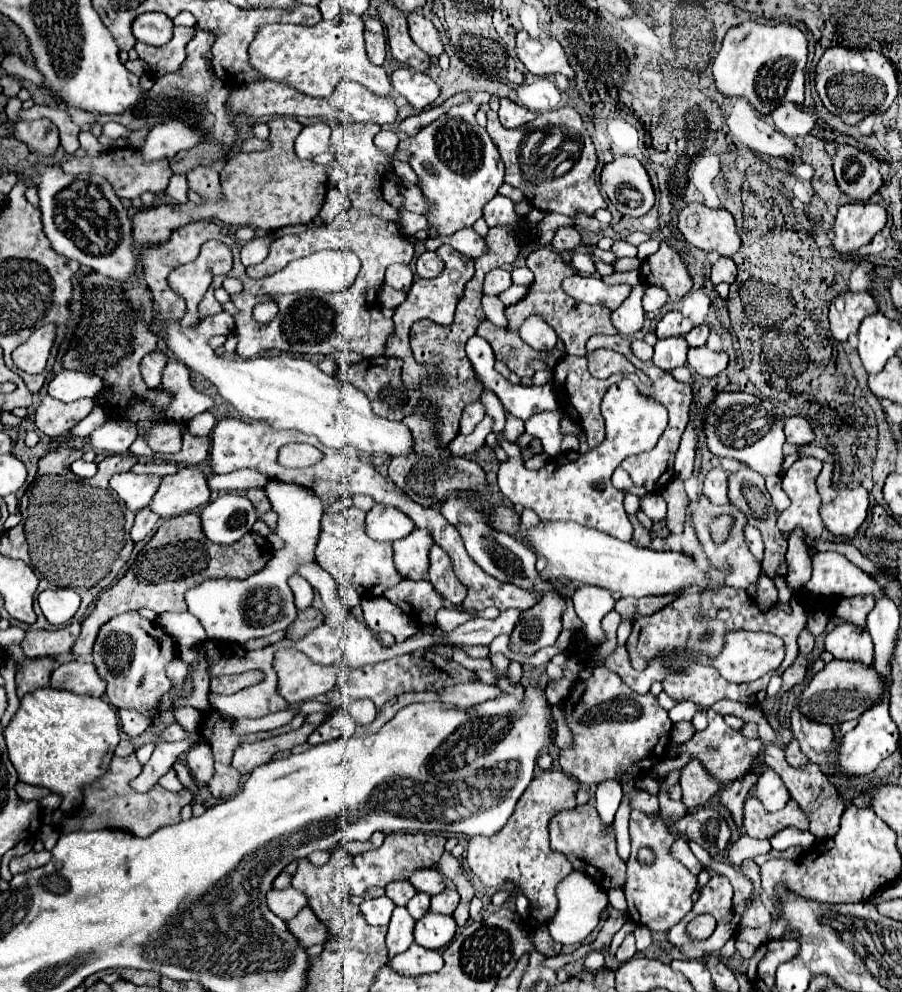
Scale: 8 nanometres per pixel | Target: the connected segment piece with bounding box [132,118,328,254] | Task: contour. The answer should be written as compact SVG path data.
M274 118L274 120L268 122L268 126L270 126L270 136L268 136L270 146L266 150L232 156L230 160L224 162L224 168L220 172L220 184L222 184L222 198L220 200L202 198L200 204L194 204L194 202L168 204L168 206L156 206L156 208L138 212L132 218L132 222L134 222L134 250L136 250L136 254L148 242L166 242L166 238L170 236L170 232L174 228L184 226L188 222L196 222L196 220L206 220L206 218L216 218L216 220L220 220L220 222L224 222L228 226L254 226L254 228L266 230L266 232L280 230L284 226L312 222L316 218L316 214L320 212L322 204L324 204L324 194L326 194L326 184L328 184L326 166L316 164L312 160L298 160L296 158L296 154L294 154L294 140L296 140L298 132L302 130L300 122L296 122L292 118Z

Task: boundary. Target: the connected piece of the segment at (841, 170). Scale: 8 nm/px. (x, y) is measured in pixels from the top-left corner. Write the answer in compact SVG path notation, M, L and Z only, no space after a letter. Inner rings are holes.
M836 144L832 166L840 190L852 200L868 200L882 186L880 160L870 152L848 144Z

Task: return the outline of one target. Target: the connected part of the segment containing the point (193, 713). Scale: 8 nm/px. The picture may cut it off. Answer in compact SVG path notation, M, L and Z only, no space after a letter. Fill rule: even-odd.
M172 708L176 722L186 730L186 732L198 732L200 726L200 712L196 708Z

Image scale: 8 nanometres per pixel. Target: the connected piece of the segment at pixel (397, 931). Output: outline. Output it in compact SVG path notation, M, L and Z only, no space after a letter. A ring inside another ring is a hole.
M396 908L390 920L390 928L386 934L386 948L388 948L388 958L392 960L396 954L408 950L408 946L414 942L412 940L412 928L414 928L414 918L408 914L406 908Z

